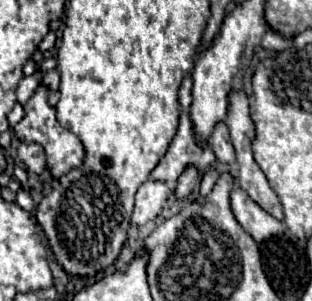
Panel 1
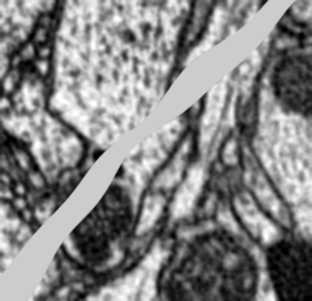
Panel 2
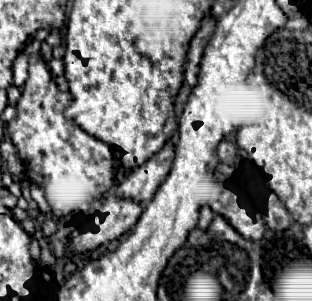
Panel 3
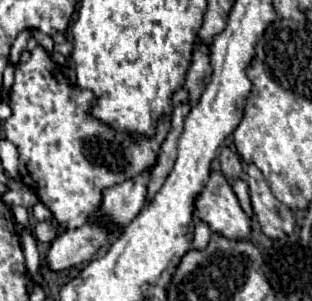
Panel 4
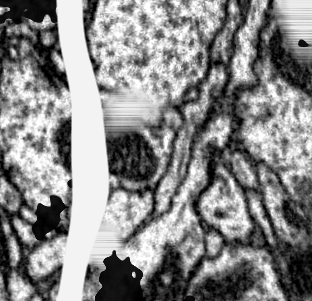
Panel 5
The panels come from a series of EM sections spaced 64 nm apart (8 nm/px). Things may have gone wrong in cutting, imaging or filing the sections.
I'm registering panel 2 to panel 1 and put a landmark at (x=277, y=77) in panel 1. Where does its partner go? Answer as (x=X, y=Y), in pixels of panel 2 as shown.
(x=285, y=84)

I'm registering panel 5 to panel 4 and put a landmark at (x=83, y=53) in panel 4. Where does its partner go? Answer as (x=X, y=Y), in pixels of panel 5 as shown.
(x=96, y=53)

